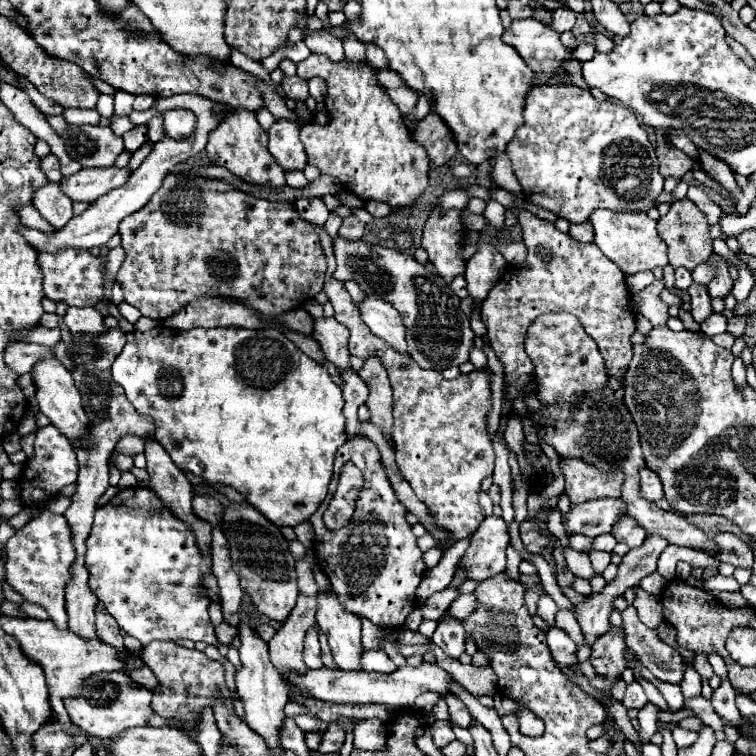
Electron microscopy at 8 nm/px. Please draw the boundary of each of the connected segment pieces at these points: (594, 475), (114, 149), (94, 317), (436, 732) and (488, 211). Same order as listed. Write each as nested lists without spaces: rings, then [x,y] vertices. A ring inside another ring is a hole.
[[[586,463],[576,465],[560,465],[566,477],[564,493],[570,497],[572,503],[584,503],[588,499],[598,497],[620,497],[622,477],[620,473],[604,475],[596,467]]]
[[[72,125],[64,133],[64,143],[70,157],[82,167],[112,167],[124,151],[122,137],[102,125]]]
[[[68,307],[62,321],[70,333],[104,333],[102,313],[94,307]]]
[[[436,721],[436,723],[430,727],[430,731],[432,731],[432,737],[434,737],[436,747],[440,747],[440,749],[446,747],[450,741],[456,739],[450,721]]]
[[[488,201],[486,209],[484,209],[486,221],[488,221],[490,225],[494,225],[494,227],[500,227],[500,225],[504,223],[504,213],[506,213],[506,209],[504,209],[498,201]]]

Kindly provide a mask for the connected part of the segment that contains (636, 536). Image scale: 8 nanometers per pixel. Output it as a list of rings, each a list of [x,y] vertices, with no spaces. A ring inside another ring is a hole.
[[[622,515],[614,527],[612,527],[612,535],[616,537],[616,541],[626,543],[628,547],[640,547],[642,541],[646,539],[646,533],[640,525],[636,525],[636,521],[628,515]]]

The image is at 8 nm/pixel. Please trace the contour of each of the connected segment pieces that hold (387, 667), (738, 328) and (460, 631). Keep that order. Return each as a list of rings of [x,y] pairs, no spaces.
[[[364,649],[360,657],[360,665],[364,667],[364,671],[380,671],[380,673],[392,673],[398,669],[396,663],[382,649],[378,651]]]
[[[734,315],[730,321],[728,321],[728,333],[732,333],[734,337],[742,335],[744,329],[746,329],[746,323],[748,323],[748,315]]]
[[[444,615],[438,621],[438,627],[432,635],[432,643],[442,647],[444,653],[448,653],[450,657],[458,659],[464,653],[464,623],[462,623],[462,619]]]

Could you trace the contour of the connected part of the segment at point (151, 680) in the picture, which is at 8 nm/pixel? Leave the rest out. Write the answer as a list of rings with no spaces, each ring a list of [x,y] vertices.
[[[142,667],[142,669],[134,669],[134,671],[128,671],[128,675],[138,681],[138,685],[144,685],[146,689],[154,689],[158,685],[154,673],[148,669],[148,667]]]

